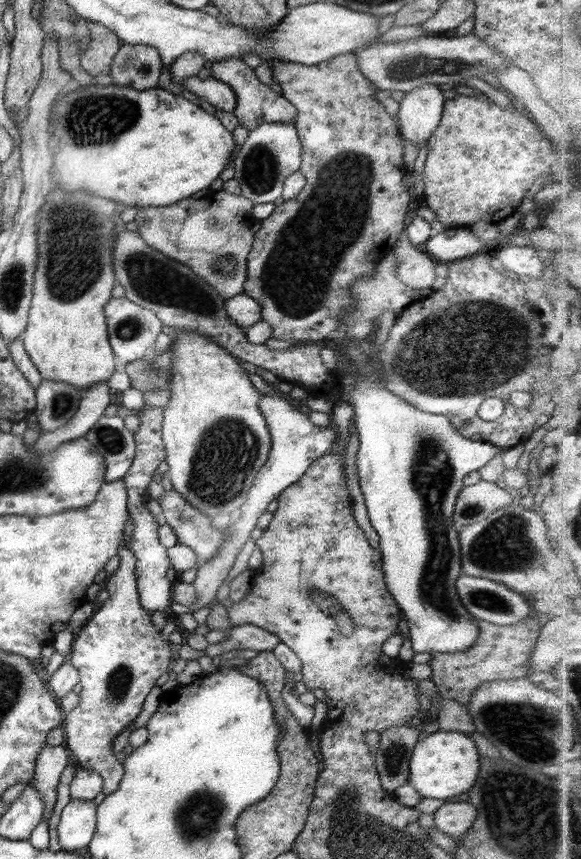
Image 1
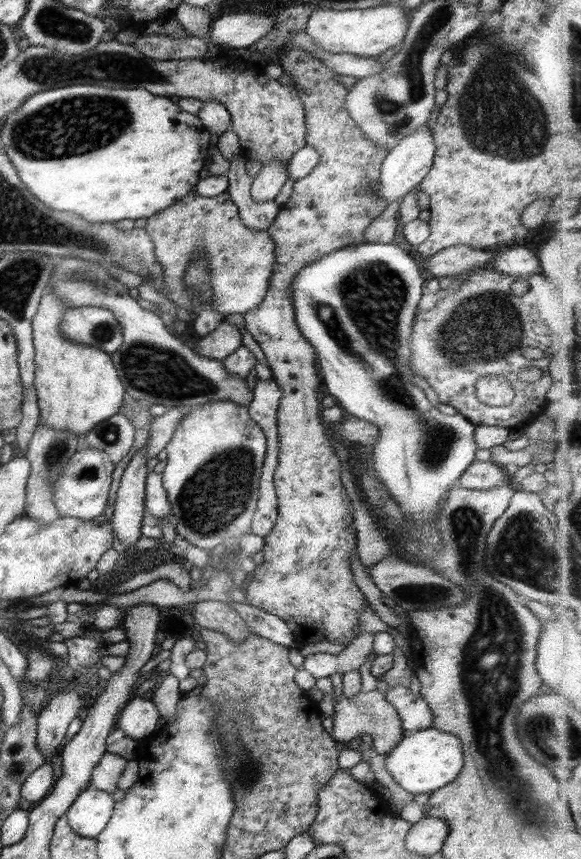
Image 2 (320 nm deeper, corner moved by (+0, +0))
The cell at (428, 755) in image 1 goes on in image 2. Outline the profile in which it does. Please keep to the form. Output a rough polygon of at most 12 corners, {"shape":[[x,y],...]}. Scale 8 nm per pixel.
{"shape":[[433,727],[405,732],[384,767],[407,794],[461,770],[461,743]]}

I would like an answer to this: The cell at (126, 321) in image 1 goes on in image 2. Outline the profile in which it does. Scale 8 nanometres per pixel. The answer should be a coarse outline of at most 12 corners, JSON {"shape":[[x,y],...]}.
{"shape":[[67,307],[64,338],[110,355],[121,344],[110,310]]}

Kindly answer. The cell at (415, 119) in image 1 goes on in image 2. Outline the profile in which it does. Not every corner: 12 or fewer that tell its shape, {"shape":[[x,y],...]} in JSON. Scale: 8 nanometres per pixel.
{"shape":[[425,124],[380,164],[376,195],[387,205],[430,171],[433,141]]}

